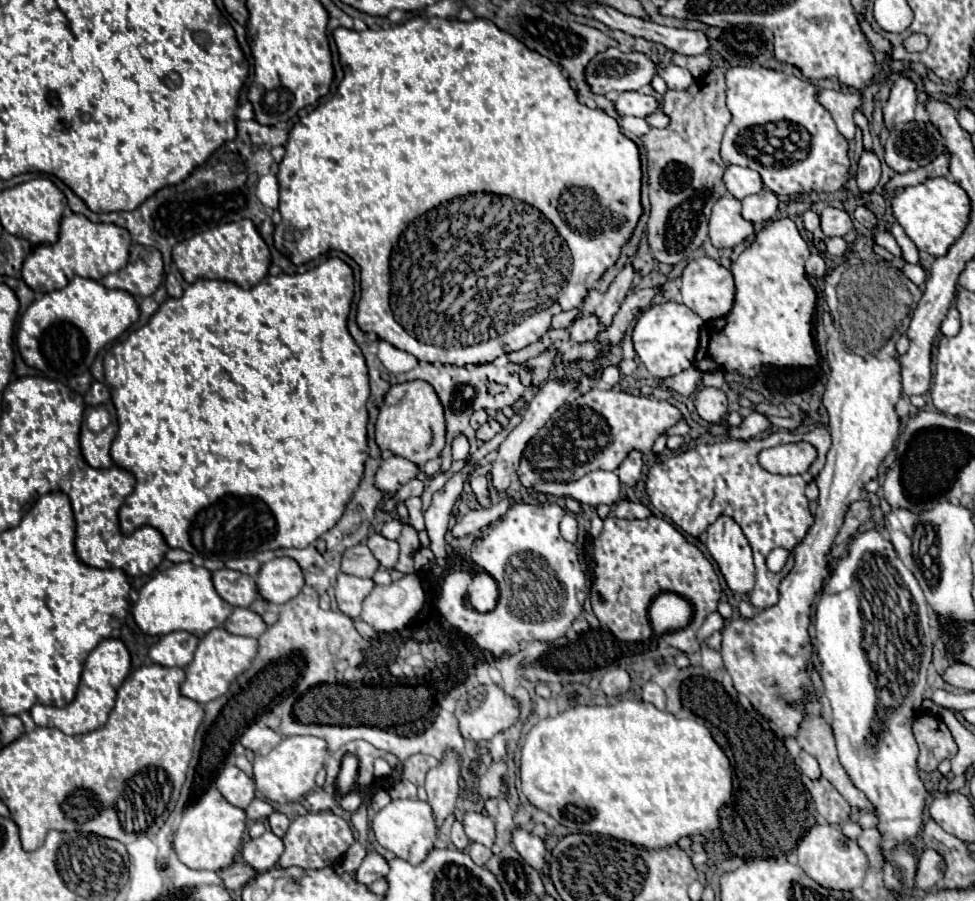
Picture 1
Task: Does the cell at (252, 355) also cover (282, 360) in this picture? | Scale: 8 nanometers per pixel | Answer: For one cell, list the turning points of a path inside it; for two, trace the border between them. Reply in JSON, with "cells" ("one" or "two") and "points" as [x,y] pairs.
{"cells":"one","points":[[267,361]]}

